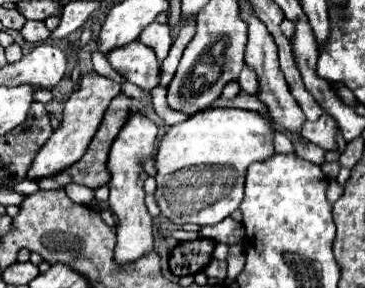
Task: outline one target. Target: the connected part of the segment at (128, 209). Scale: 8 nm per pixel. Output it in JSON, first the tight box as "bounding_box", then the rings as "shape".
{"bounding_box":[107,111,157,263],"shape":[[[133,111],[127,117],[127,123],[121,127],[117,139],[111,145],[109,159],[107,159],[107,171],[111,173],[109,181],[109,207],[117,215],[117,247],[115,247],[115,259],[117,263],[129,263],[137,257],[145,255],[149,249],[153,249],[153,235],[151,235],[151,217],[145,209],[145,191],[143,181],[147,179],[147,173],[143,169],[143,161],[147,157],[155,155],[155,139],[157,139],[157,125],[143,113]]]}

